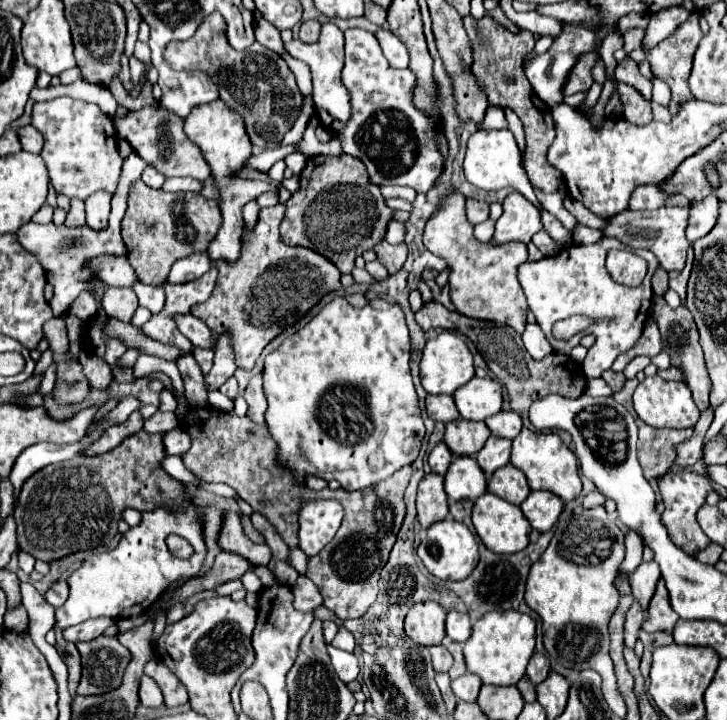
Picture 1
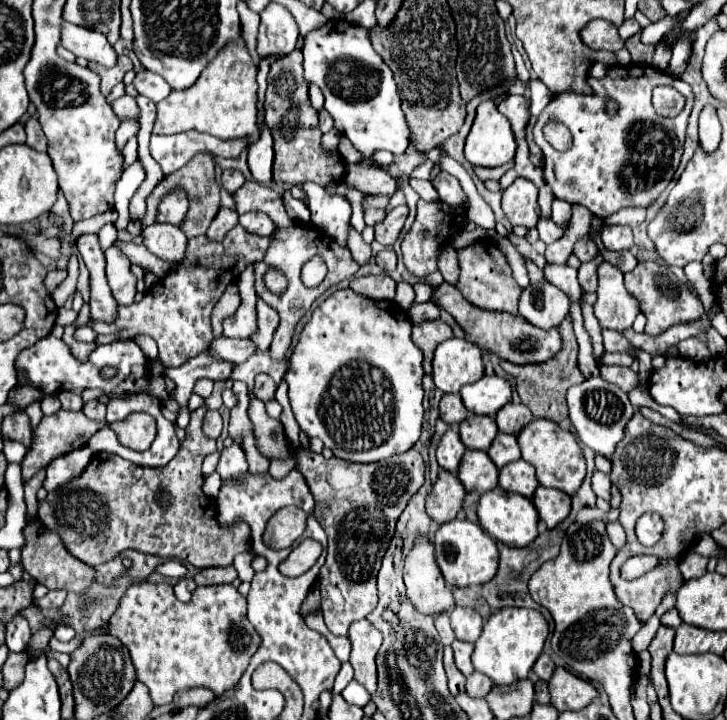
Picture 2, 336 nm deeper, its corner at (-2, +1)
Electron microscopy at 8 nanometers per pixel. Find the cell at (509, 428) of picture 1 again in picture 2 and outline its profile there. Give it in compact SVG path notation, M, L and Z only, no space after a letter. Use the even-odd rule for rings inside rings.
M511 402L507 406L503 406L495 416L499 432L513 435L518 435L523 430L523 426L529 424L531 420L533 420L533 416L527 406L511 404Z

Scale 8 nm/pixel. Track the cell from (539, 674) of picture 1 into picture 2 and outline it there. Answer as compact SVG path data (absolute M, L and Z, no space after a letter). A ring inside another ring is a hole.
M541 654L541 656L537 658L535 666L533 666L533 672L537 674L537 678L539 678L539 680L545 680L545 682L551 678L553 670L555 670L555 664L551 662L551 658L549 658L547 654Z

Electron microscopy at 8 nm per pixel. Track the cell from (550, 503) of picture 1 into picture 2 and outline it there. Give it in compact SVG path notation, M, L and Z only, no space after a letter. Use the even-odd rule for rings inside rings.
M539 486L531 500L547 528L555 528L559 522L563 522L571 510L571 498L555 488Z

